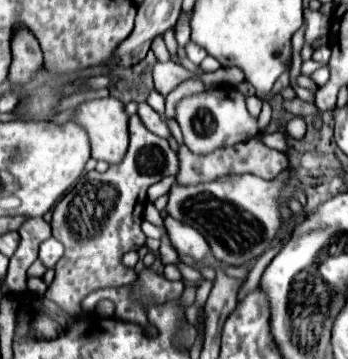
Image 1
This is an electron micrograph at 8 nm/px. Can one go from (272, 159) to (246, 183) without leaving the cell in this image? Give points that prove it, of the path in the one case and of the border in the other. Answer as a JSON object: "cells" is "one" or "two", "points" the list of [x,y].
{"cells":"two","points":[[192,185],[211,182],[224,176],[236,174],[253,174],[264,180],[273,180],[283,171],[287,171]]}

